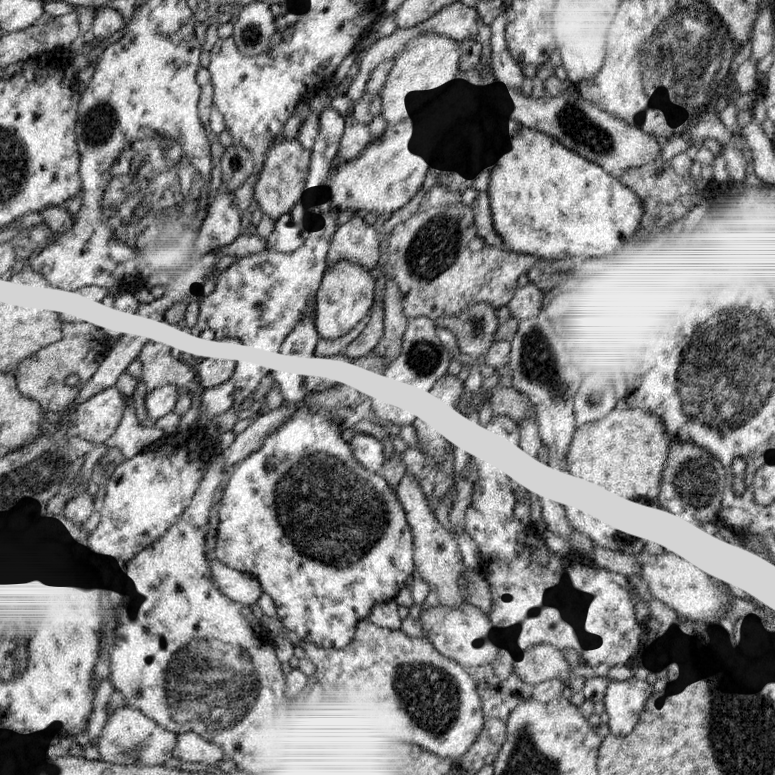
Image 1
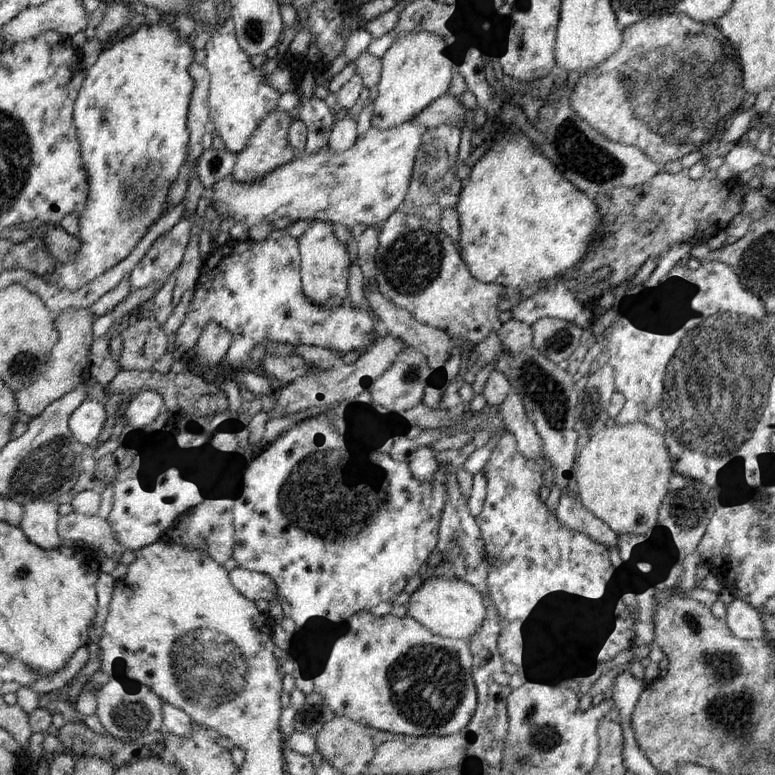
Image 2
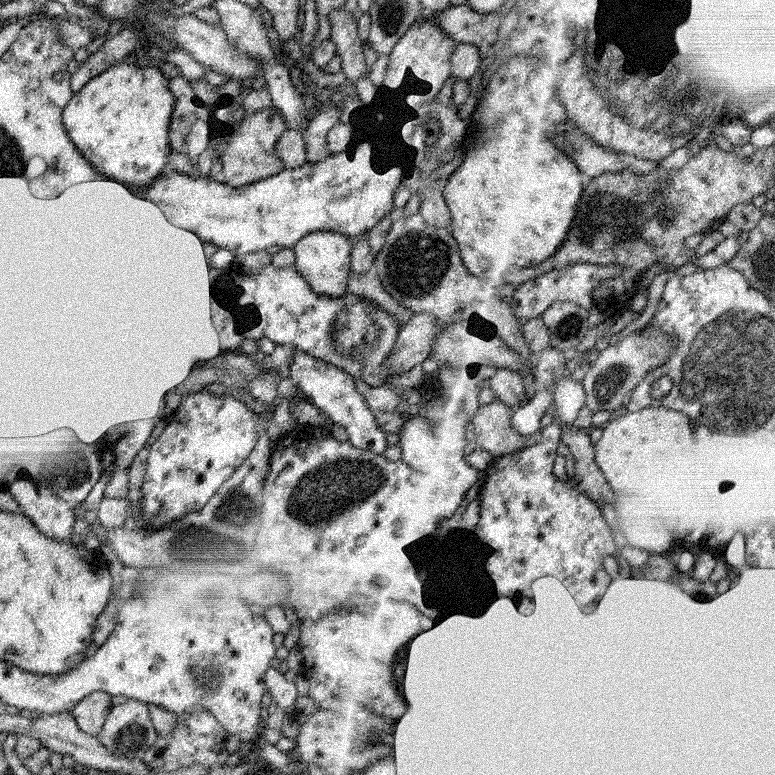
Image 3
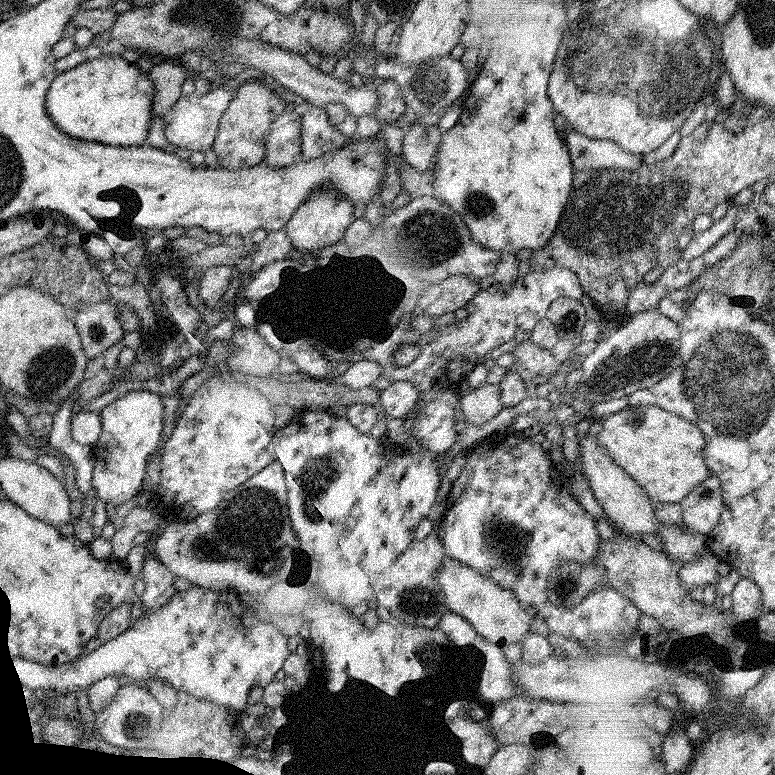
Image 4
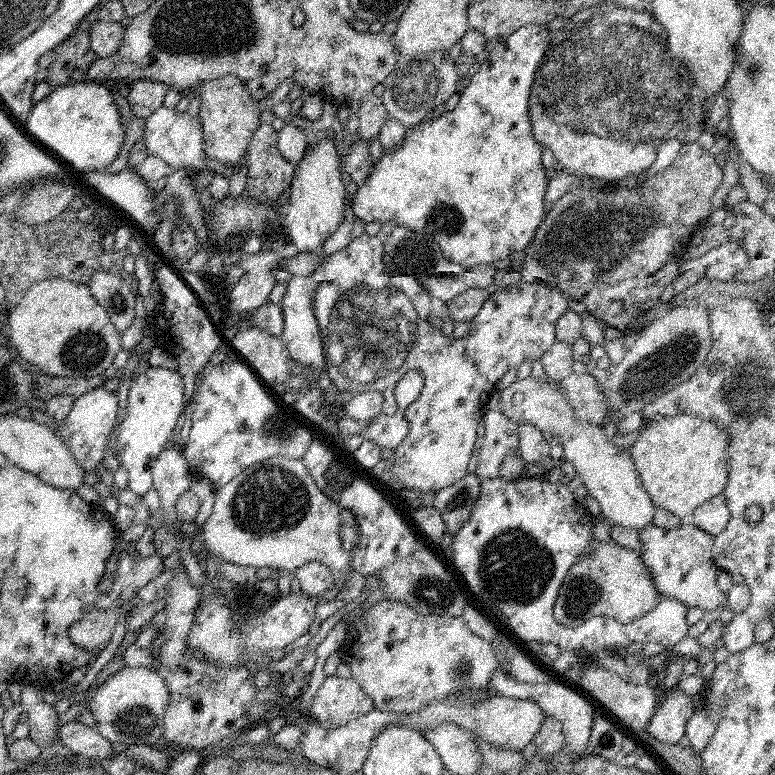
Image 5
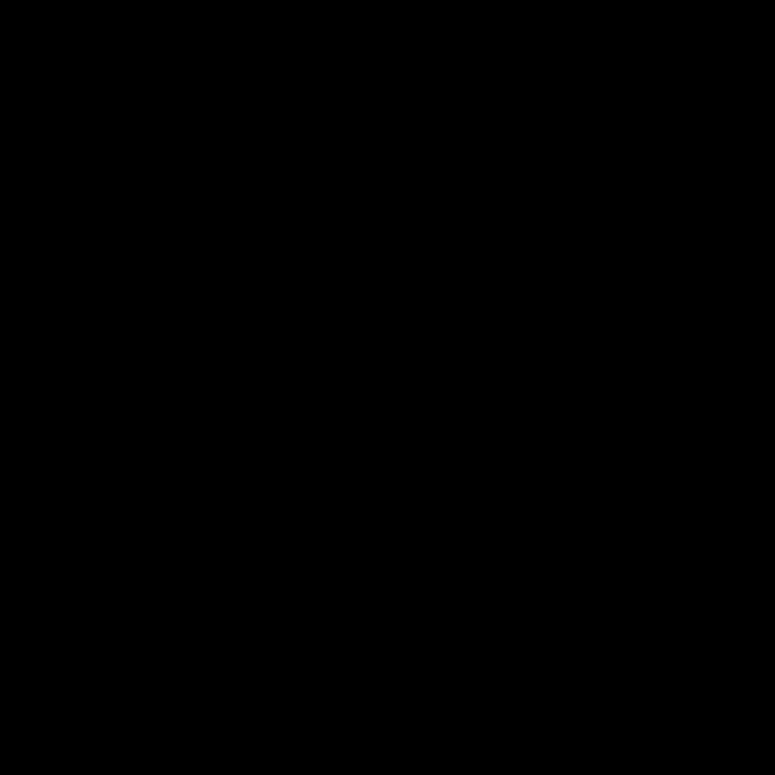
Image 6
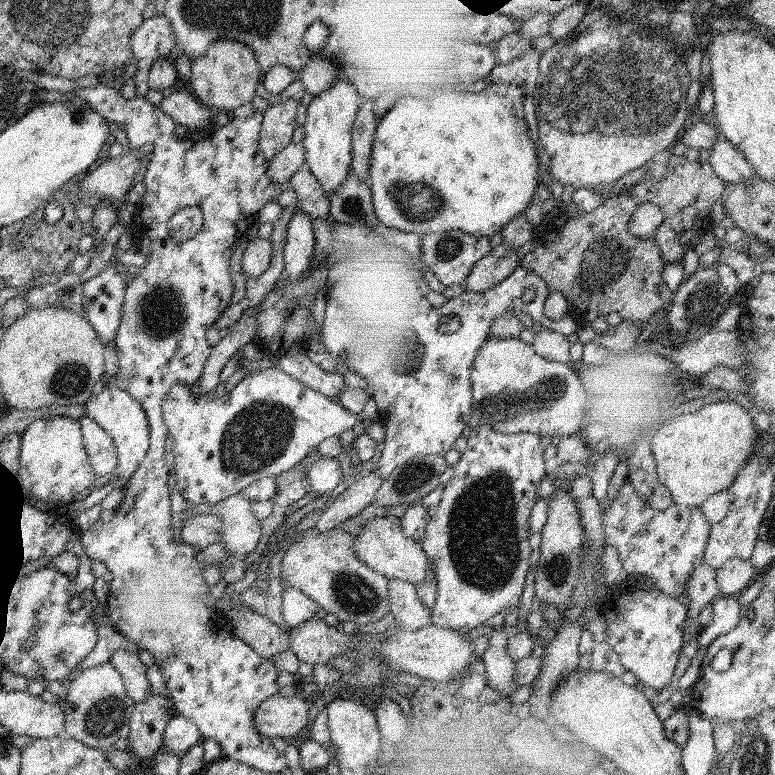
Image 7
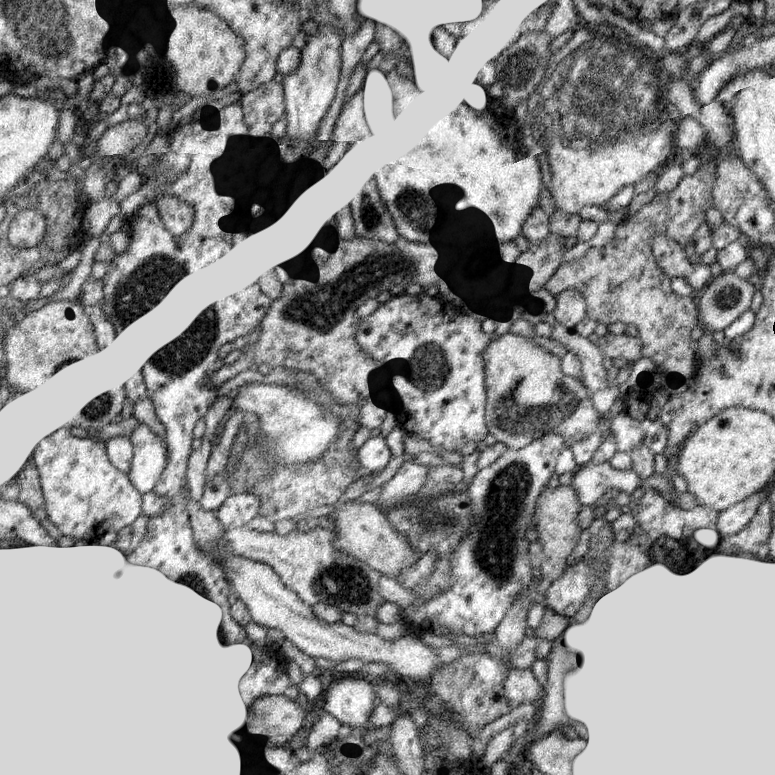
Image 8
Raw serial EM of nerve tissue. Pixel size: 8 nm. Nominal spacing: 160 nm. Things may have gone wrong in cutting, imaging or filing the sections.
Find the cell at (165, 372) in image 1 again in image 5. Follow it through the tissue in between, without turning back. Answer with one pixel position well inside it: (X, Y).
(117, 298)

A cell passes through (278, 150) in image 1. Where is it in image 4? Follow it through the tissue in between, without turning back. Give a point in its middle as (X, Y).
(244, 128)

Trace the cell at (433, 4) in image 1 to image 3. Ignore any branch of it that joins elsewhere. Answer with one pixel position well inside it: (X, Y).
(465, 26)

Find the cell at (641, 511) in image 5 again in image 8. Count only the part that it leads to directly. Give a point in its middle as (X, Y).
(528, 398)

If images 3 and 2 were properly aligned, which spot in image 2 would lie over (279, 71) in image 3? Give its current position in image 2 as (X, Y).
(284, 58)

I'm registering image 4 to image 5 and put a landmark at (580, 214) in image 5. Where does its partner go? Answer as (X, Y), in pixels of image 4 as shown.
(598, 195)

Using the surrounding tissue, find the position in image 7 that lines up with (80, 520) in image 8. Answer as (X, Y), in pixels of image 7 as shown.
(53, 503)

